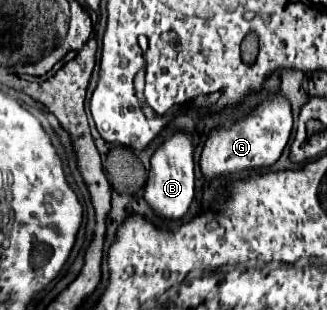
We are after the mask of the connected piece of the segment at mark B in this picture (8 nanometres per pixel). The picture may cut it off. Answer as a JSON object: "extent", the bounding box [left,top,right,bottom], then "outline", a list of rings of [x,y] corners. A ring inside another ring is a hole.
{"extent":[145,134,195,220],"outline":[[[175,134],[165,140],[151,158],[151,170],[145,184],[145,202],[163,220],[181,220],[195,194],[195,172],[193,172],[193,142],[187,134]]]}

